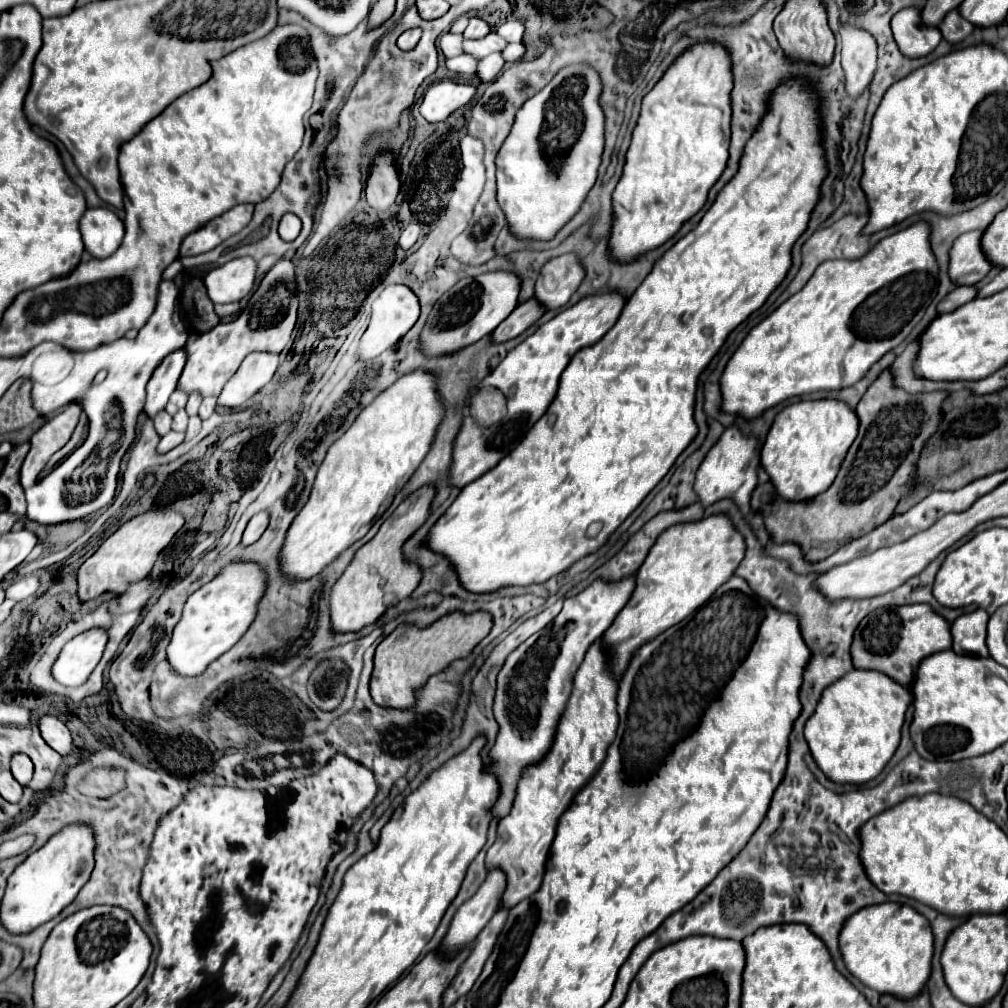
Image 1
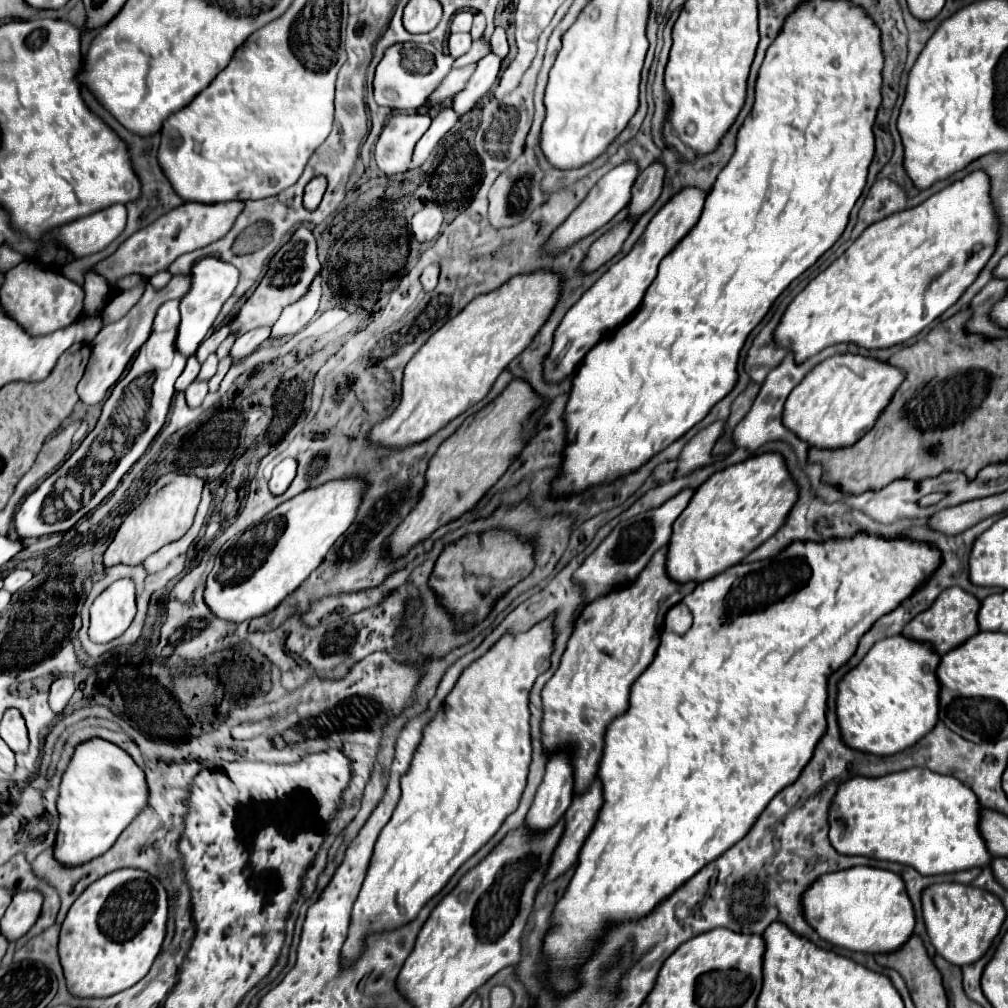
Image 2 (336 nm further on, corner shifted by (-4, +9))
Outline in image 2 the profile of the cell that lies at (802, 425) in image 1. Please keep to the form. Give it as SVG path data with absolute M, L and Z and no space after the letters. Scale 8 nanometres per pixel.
M837 353L815 365L791 391L785 403L783 423L811 447L835 449L853 445L875 425L877 415L887 409L903 379L905 373L885 361L853 353Z

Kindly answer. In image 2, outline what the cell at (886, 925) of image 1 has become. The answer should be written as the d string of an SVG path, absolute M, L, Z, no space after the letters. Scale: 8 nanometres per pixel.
M849 867L819 877L801 897L805 921L821 939L861 953L891 953L899 949L915 927L913 905L907 897L903 879L885 869Z

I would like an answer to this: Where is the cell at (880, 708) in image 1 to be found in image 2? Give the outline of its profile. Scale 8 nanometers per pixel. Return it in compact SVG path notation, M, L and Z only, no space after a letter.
M893 635L877 641L863 661L851 669L839 683L837 695L837 719L841 727L843 741L857 751L875 755L895 755L913 743L917 743L925 733L929 733L939 719L939 681L937 665L941 657L929 649L929 645L913 645L901 635Z

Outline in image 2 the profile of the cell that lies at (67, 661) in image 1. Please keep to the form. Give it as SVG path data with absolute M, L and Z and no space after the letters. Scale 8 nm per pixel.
M129 577L113 581L91 605L89 637L109 643L123 635L135 617L135 581Z

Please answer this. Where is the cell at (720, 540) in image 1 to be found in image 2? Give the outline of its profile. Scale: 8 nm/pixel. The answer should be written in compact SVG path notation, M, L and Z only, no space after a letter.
M773 451L763 455L753 455L737 465L713 473L695 491L687 509L679 515L679 519L673 525L673 535L667 553L669 577L683 583L687 581L703 583L723 573L727 567L737 565L747 553L751 553L753 549L757 549L757 545L765 543L773 533L777 533L777 529L785 523L785 517L789 517L789 509L793 509L793 505L797 503L797 497L799 497L799 487L793 481L783 455Z

